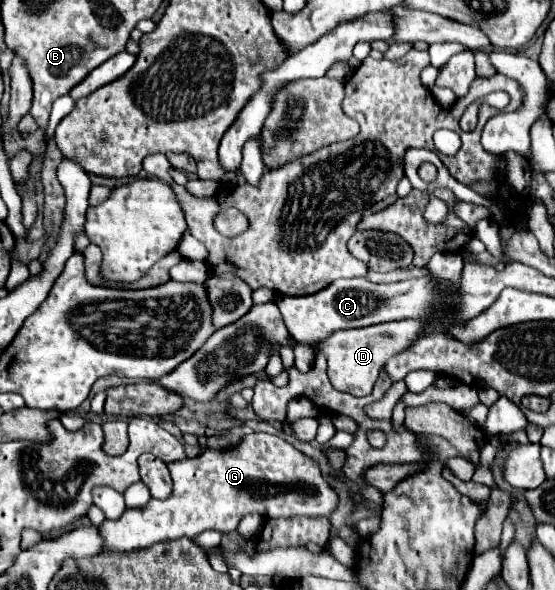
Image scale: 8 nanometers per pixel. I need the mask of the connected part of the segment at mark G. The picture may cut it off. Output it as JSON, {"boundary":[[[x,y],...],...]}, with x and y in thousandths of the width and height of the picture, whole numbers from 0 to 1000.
{"boundary":[[[454,734],[443,737],[429,754],[414,761],[368,761],[368,768],[353,775],[335,775],[317,785],[303,785],[314,832],[299,849],[274,846],[259,863],[227,863],[223,873],[209,883],[184,886],[187,907],[187,934],[238,934],[259,931],[277,920],[299,914],[339,910],[350,914],[371,897],[389,897],[396,903],[425,900],[432,880],[447,869],[465,869],[472,876],[595,876],[609,859],[609,836],[580,805],[573,785],[551,768],[526,758],[519,747],[483,737],[483,734]]]}

